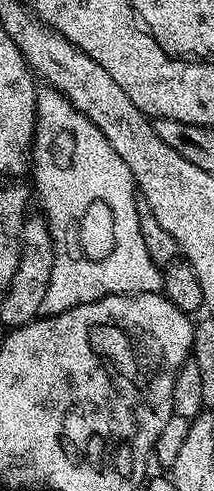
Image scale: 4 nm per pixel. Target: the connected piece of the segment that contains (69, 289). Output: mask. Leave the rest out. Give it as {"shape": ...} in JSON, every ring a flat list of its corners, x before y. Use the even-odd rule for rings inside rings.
{"shape":[[45,85,45,88,42,86,37,93,37,114,31,144,31,187,35,192,35,203,41,206,40,214,47,220,54,249,50,283,47,285,40,312,42,316,58,315,108,295,157,293,162,290,162,268,157,267,155,261,151,261,147,245,143,245,133,174,127,169,119,153,111,149,107,137,103,137,96,125,83,113,75,110,69,104,68,97,52,85],[121,225,125,225,123,239,119,239],[65,239,117,239,117,247,113,257,101,265,89,265,89,269,71,269,69,261,73,261,73,249,69,249,71,245,65,245]]}

